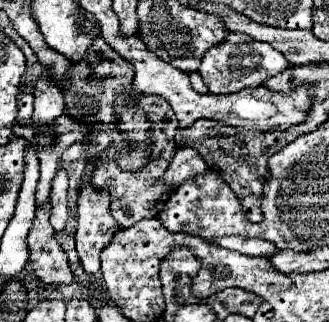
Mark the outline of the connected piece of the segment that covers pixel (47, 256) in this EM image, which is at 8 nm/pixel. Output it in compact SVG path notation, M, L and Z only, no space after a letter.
M42 205L36 209L36 219L34 225L28 233L28 249L30 249L30 259L24 267L24 271L32 271L42 283L74 283L78 281L68 267L68 257L60 243L56 241L56 233L52 231L52 225L48 221L50 215L50 205Z

